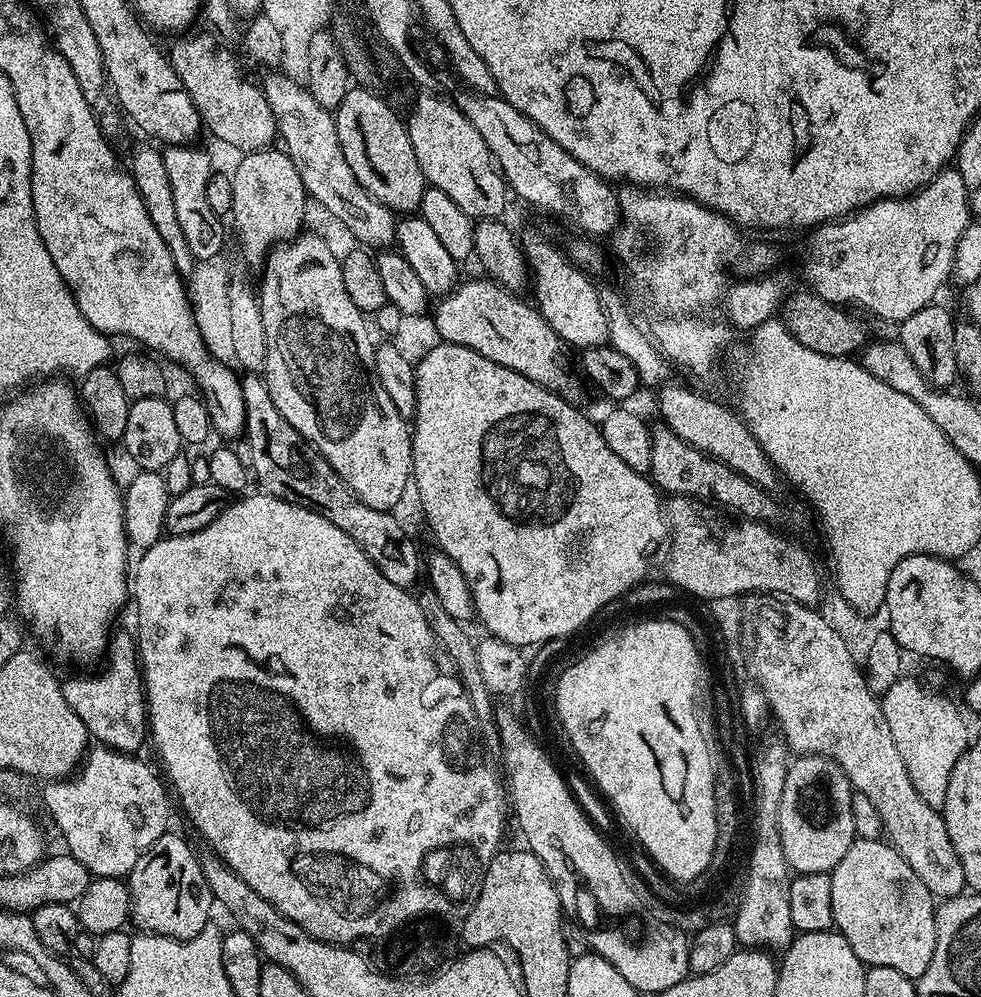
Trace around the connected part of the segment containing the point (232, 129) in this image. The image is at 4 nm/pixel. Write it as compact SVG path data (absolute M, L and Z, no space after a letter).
M185 35L183 38L180 38L185 38L185 40L178 41L177 44L173 46L172 52L170 48L170 59L172 62L172 69L175 70L175 72L178 74L178 78L182 82L182 86L190 94L190 98L198 110L198 114L200 115L203 127L207 129L207 131L209 128L209 130L212 131L213 134L216 135L222 143L229 144L229 146L232 148L237 148L237 153L240 154L247 154L249 152L261 152L264 148L273 147L274 141L278 136L276 131L276 115L274 114L274 110L270 110L270 102L266 102L266 94L264 93L263 87L261 87L259 83L251 84L251 82L248 81L246 77L244 77L244 72L242 69L240 69L240 64L238 61L236 61L235 54L232 53L226 45L219 44L219 42L216 41L212 36L187 36L188 35Z

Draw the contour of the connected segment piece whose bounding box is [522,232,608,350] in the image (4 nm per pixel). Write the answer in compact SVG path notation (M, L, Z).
M528 232L522 236L522 247L524 256L528 259L530 269L530 288L536 291L535 307L540 309L542 318L550 322L550 326L558 335L565 345L573 344L577 350L586 348L598 348L608 344L608 323L602 302L598 298L598 287L595 283L591 284L587 280L585 269L577 266L560 248L555 248L550 241L544 236L539 236L536 232Z

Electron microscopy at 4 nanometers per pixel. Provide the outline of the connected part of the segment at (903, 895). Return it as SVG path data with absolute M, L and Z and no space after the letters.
M857 838L850 846L850 850L846 850L846 854L842 854L842 862L838 862L838 866L832 869L830 875L832 877L830 882L832 923L835 931L840 932L846 938L846 942L850 942L850 946L854 950L854 954L858 954L861 964L865 966L890 966L901 974L906 974L906 978L915 981L919 980L922 974L926 974L926 966L930 966L930 958L934 958L936 904L934 903L934 897L930 894L930 890L926 890L926 886L922 886L922 878L918 878L918 874L914 874L914 870L910 870L910 866L902 858L902 854L898 854L895 848L883 839L861 840Z

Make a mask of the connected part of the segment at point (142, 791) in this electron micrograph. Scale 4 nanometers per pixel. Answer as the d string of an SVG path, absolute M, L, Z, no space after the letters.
M92 746L75 775L44 784L45 810L52 815L61 838L68 843L67 851L78 858L93 877L127 877L134 870L134 862L138 862L169 827L169 793L165 781L161 777L160 781L151 766L143 764L140 758L136 754Z

